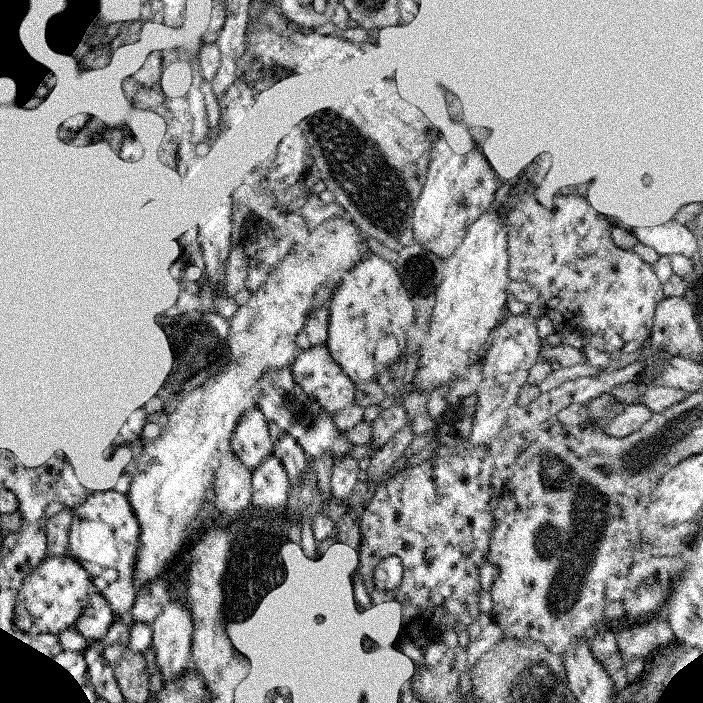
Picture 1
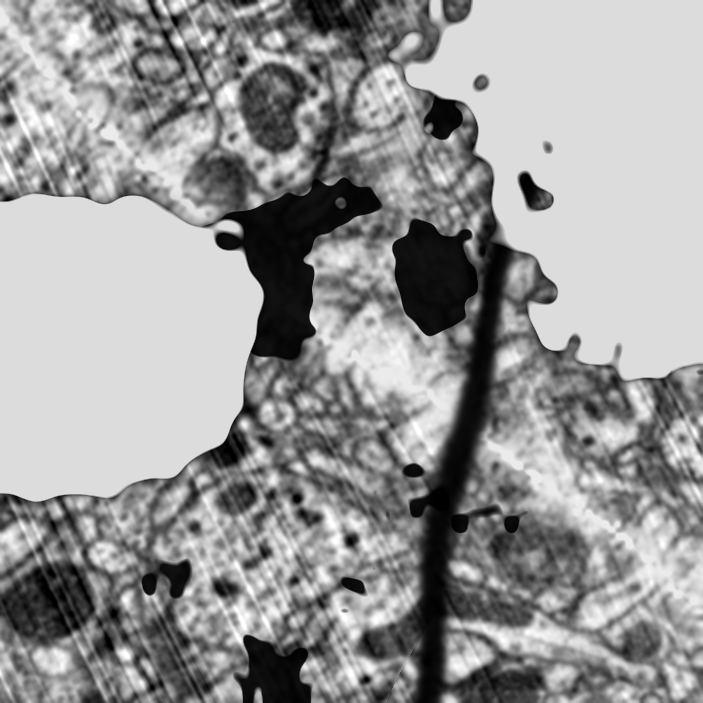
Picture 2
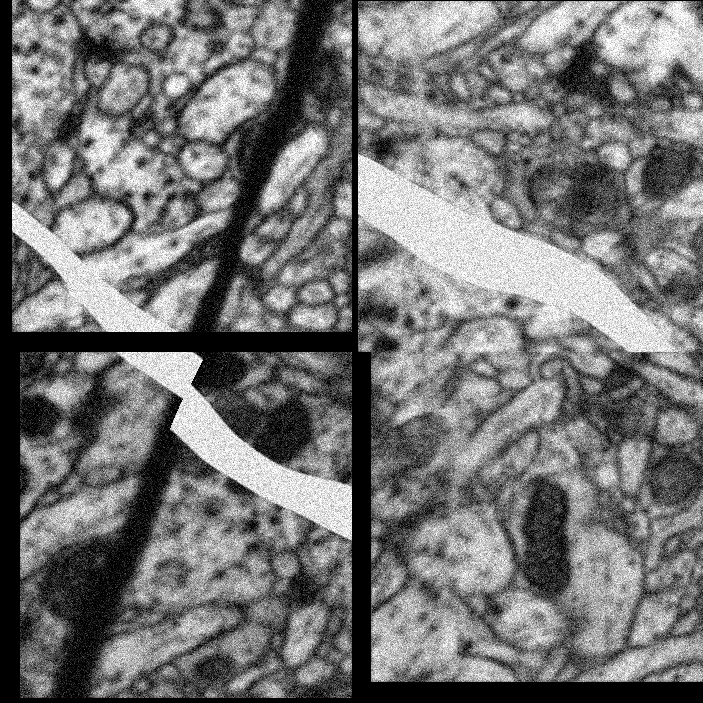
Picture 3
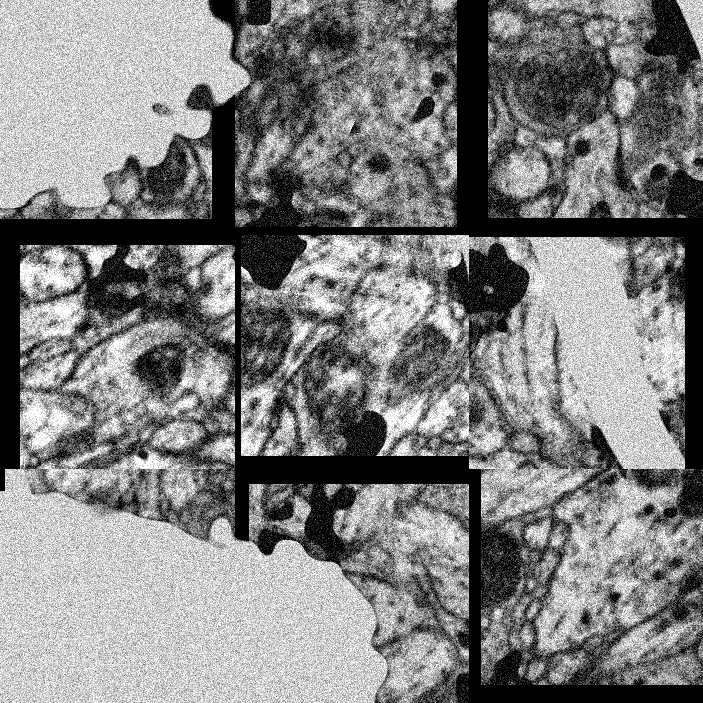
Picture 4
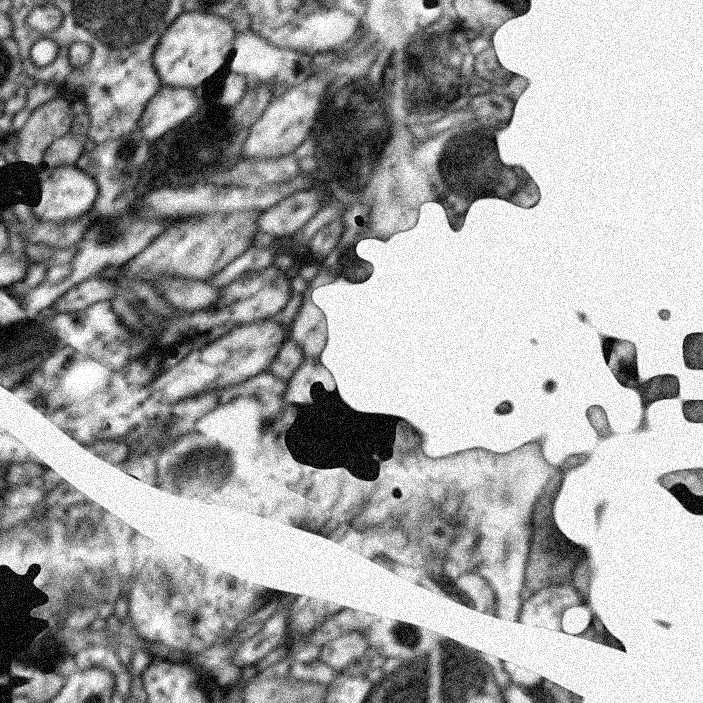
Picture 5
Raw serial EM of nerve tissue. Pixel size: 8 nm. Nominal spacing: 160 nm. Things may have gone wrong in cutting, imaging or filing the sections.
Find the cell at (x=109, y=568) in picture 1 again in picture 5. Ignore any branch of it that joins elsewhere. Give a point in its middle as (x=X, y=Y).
(x=59, y=195)

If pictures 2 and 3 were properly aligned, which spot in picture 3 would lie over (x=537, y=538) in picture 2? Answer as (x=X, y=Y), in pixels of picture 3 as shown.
(x=573, y=180)

